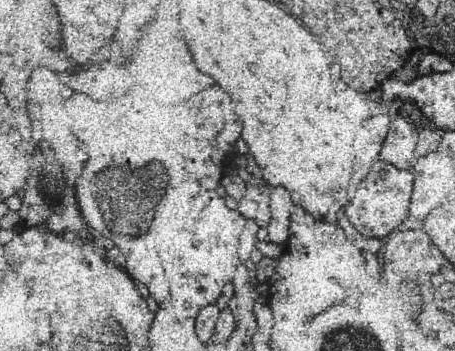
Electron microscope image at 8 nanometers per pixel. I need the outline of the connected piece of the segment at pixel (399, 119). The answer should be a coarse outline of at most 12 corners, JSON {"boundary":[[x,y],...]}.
{"boundary":[[409,116],[391,117],[379,160],[409,170],[419,130]]}

